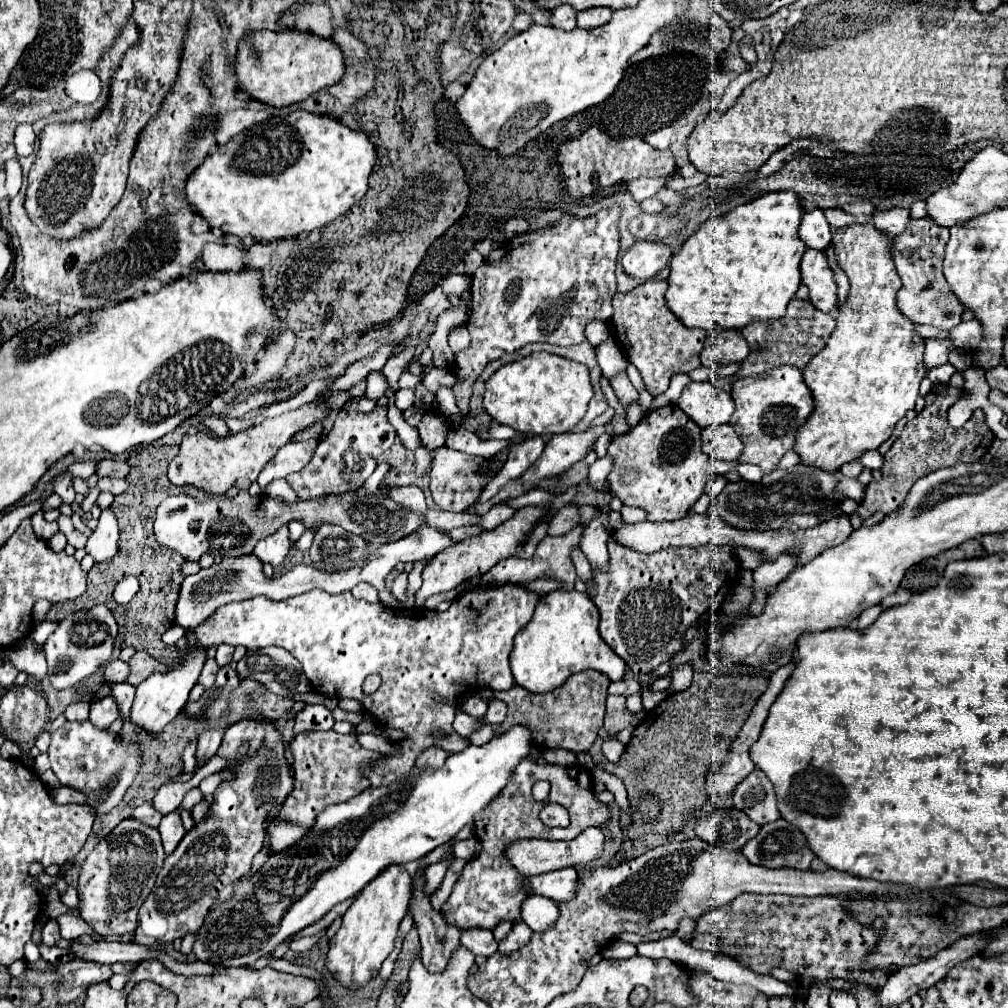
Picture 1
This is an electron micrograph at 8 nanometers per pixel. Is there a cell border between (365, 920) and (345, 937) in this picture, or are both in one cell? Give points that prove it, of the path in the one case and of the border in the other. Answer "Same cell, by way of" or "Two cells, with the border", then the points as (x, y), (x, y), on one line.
Same cell, by way of (355, 928)

